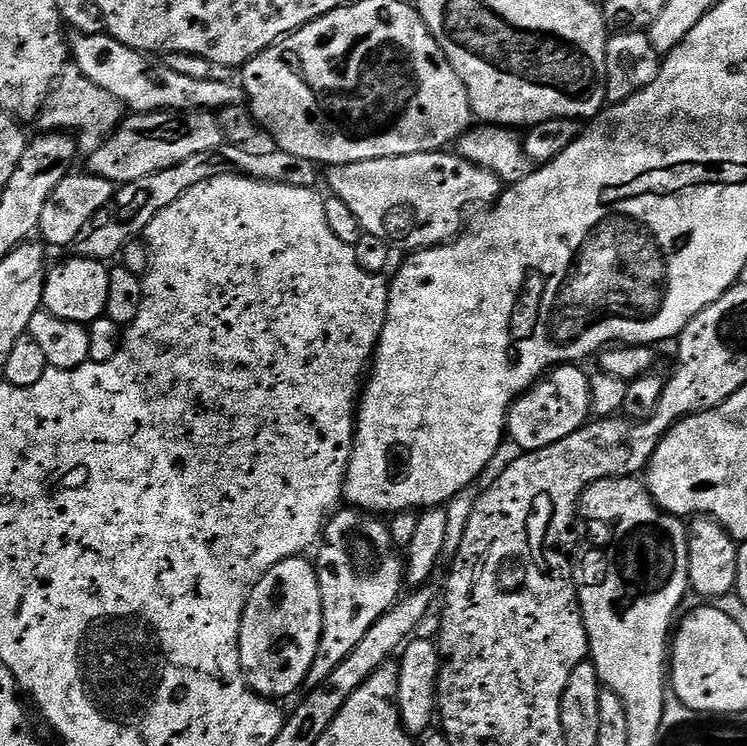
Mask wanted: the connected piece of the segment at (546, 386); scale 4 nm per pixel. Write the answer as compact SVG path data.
M562 364L559 368L552 369L512 403L512 409L508 411L506 436L520 447L521 453L537 452L546 446L554 446L554 442L570 438L574 430L589 423L593 415L589 373L580 368L583 367Z

